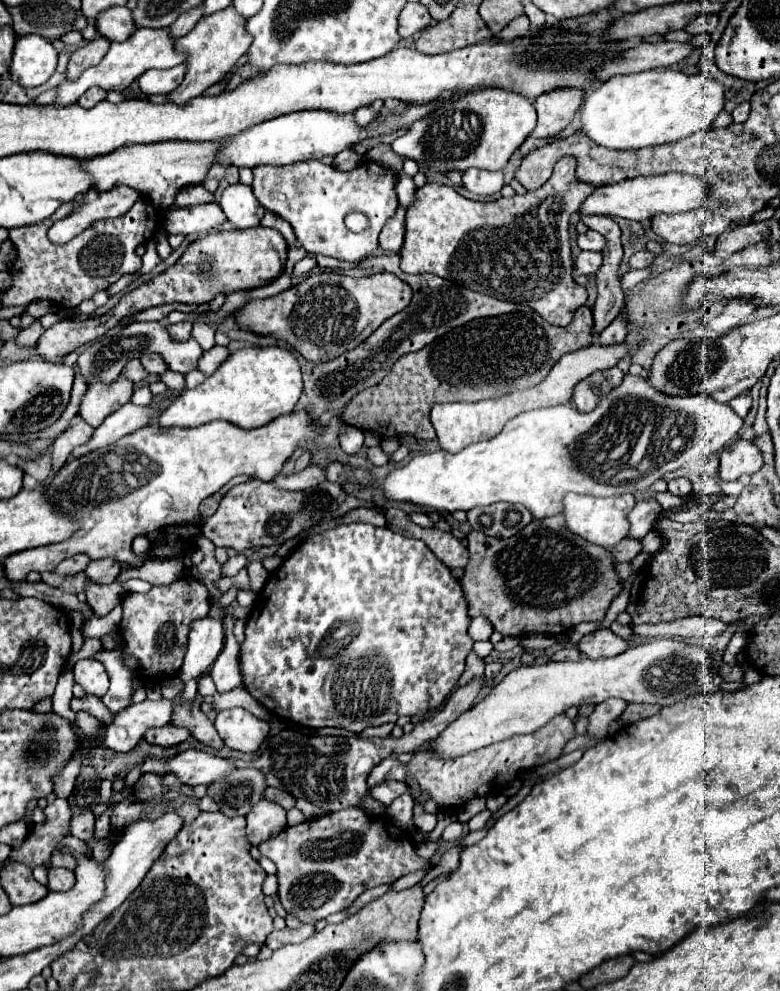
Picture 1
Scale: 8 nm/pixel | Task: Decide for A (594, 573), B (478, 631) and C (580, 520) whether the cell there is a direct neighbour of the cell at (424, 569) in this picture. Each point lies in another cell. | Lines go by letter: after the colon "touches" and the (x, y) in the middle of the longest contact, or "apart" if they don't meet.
A: touches (464, 599)
B: touches (468, 632)
C: apart

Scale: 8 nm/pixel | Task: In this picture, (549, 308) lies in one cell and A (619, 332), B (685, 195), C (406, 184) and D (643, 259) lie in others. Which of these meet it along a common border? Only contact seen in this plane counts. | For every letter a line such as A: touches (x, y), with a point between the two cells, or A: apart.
A: apart
B: touches (584, 198)
C: touches (413, 199)
D: apart

